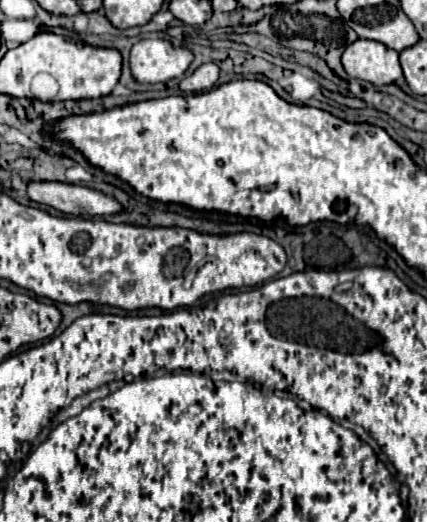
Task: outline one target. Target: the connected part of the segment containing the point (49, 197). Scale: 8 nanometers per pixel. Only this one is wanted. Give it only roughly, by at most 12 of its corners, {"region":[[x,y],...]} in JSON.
{"region":[[28,182],[28,198],[72,216],[106,216],[120,204],[88,186]]}

